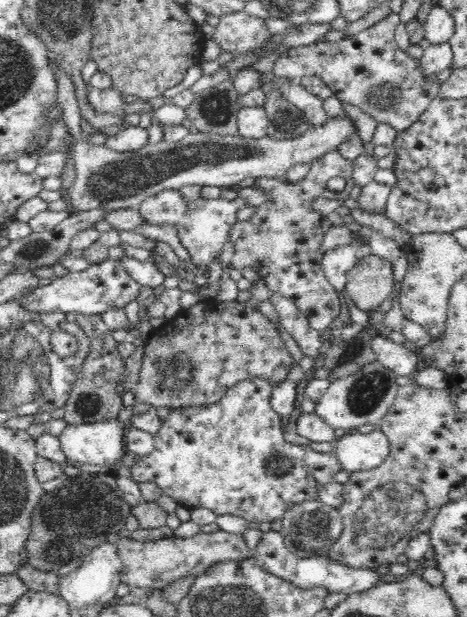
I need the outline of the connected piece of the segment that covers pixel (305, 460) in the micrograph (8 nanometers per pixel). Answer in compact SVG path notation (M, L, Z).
M255 379L252 381L243 381L236 384L225 396L221 398L220 402L210 405L200 406L186 406L186 407L172 407L168 418L161 422L160 430L154 435L155 447L150 454L142 457L139 462L136 462L131 468L131 478L137 483L155 483L164 495L172 497L178 505L186 506L188 509L192 507L204 507L214 511L217 515L231 514L233 516L240 516L248 523L250 522L274 522L274 520L282 520L282 516L286 514L286 510L290 510L294 504L302 503L305 500L319 499L319 491L334 482L334 476L338 474L341 468L340 463L337 461L336 455L328 452L316 452L308 445L290 444L284 433L286 426L284 425L285 419L280 417L271 406L271 398L273 396L274 387L267 381Z

